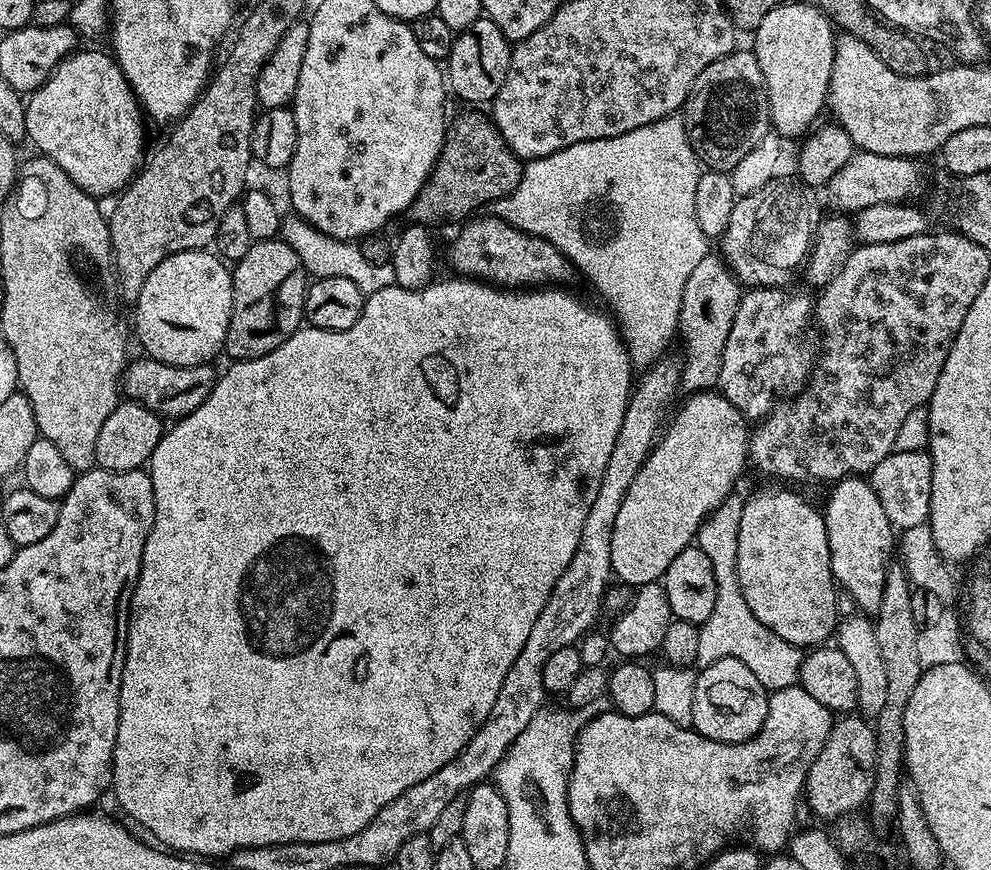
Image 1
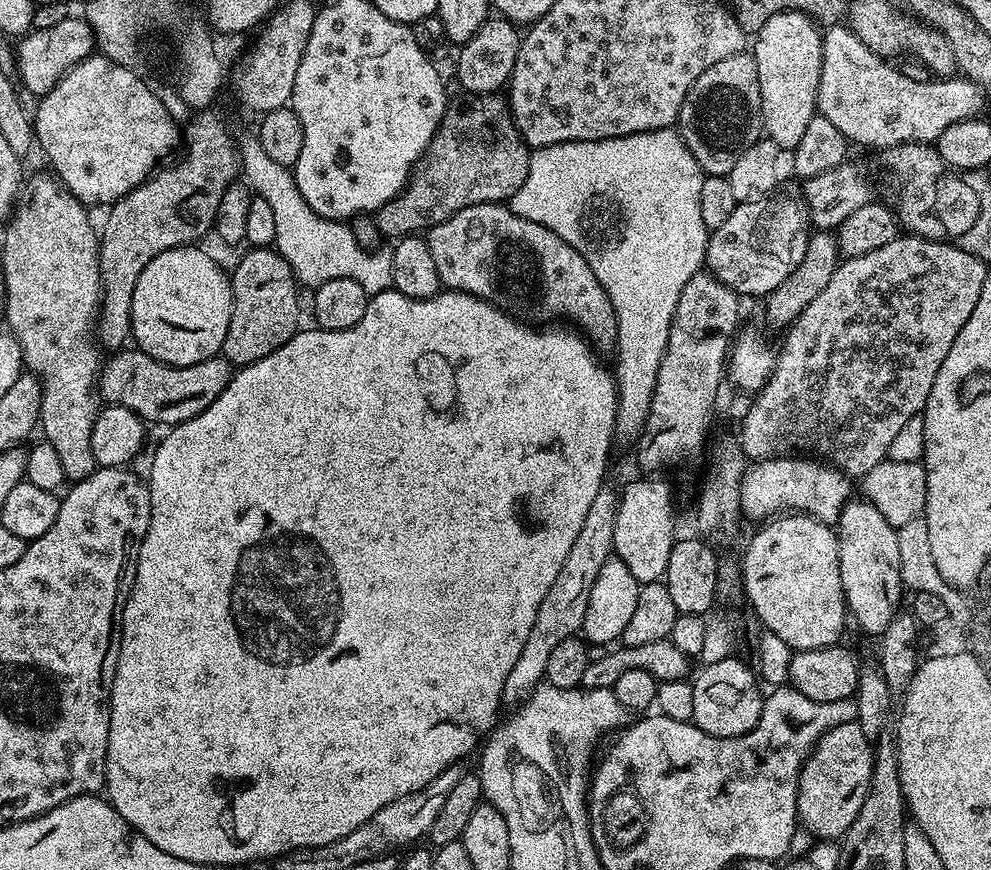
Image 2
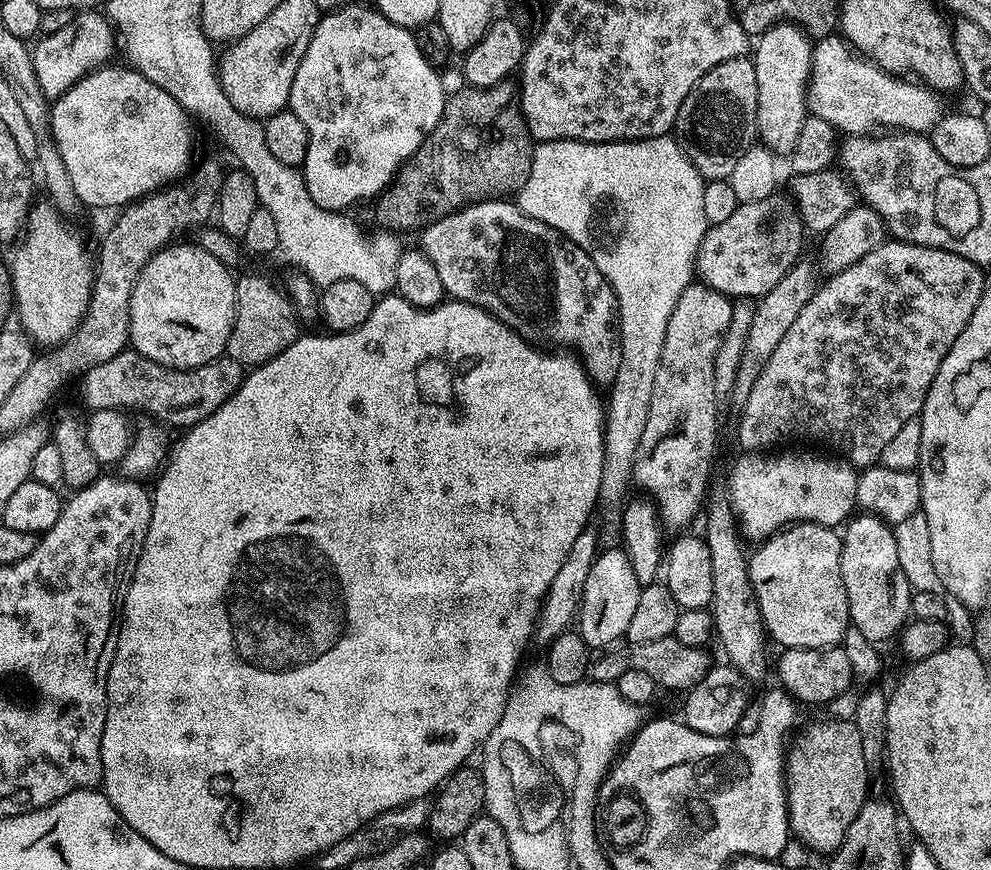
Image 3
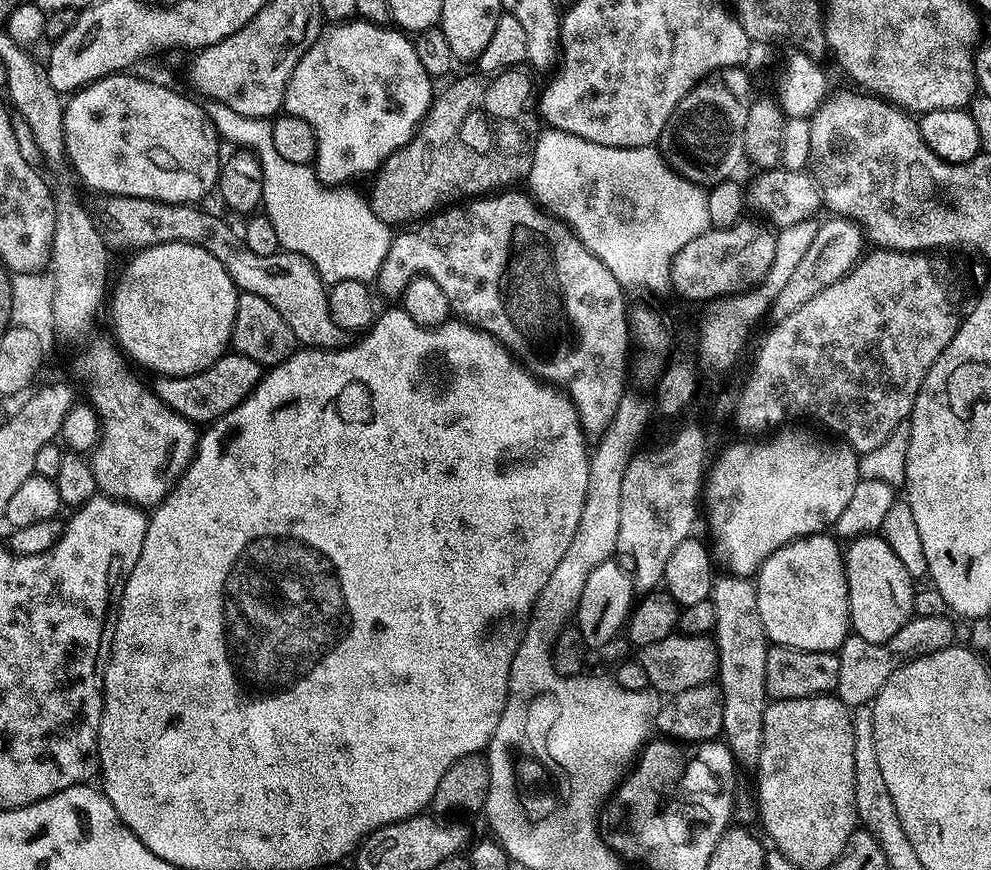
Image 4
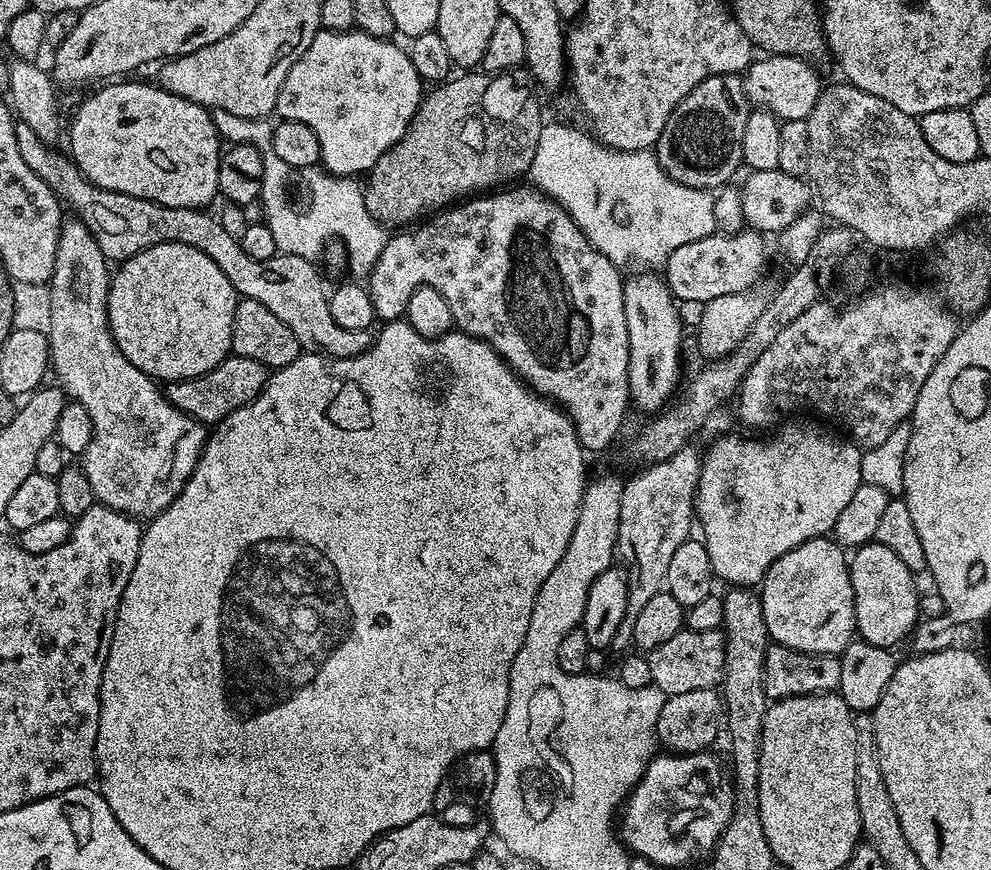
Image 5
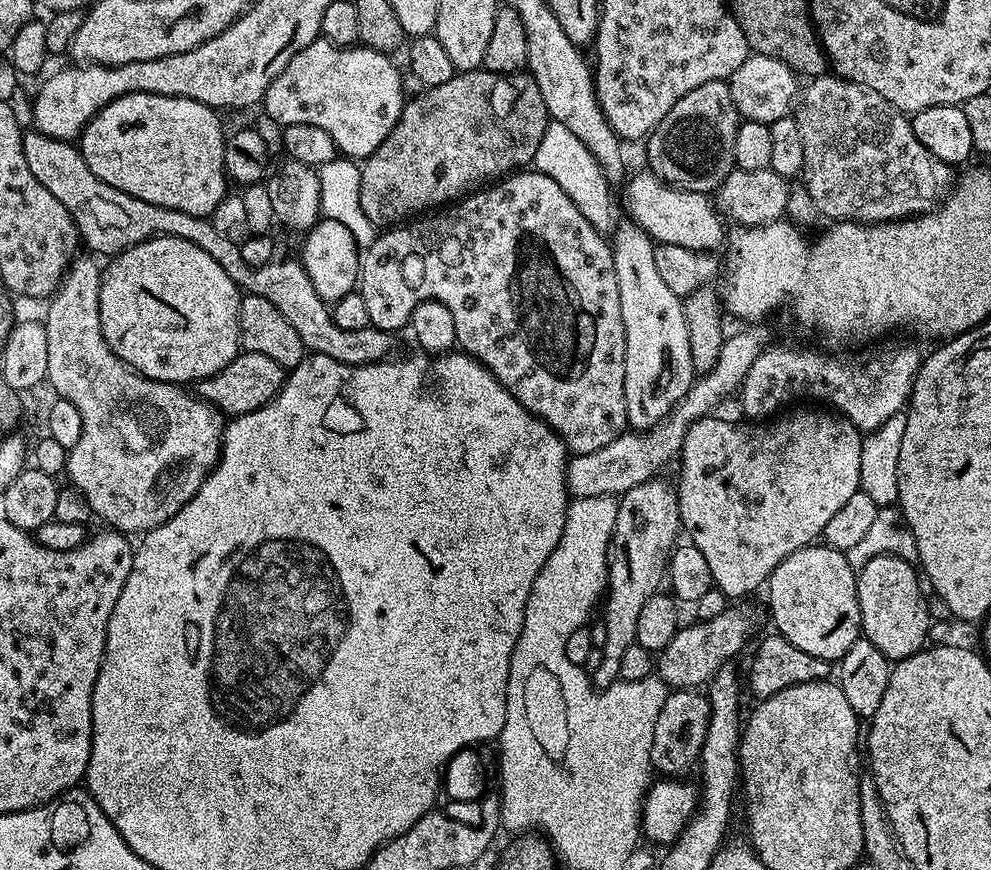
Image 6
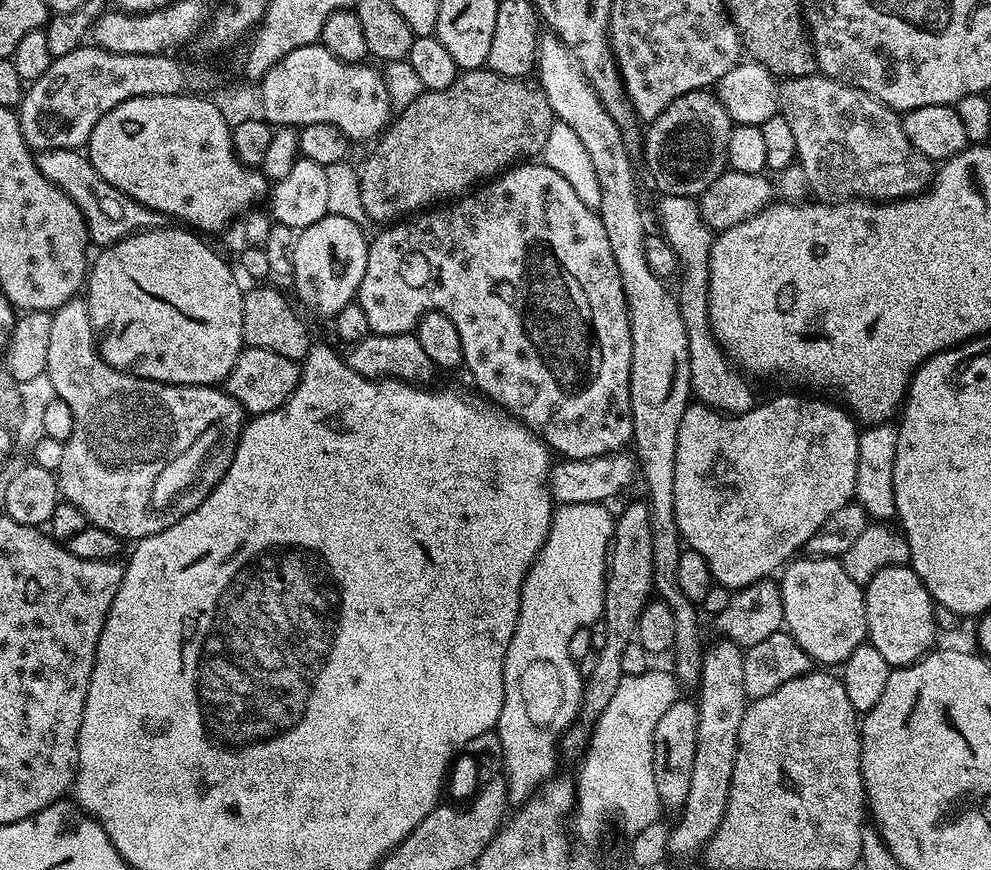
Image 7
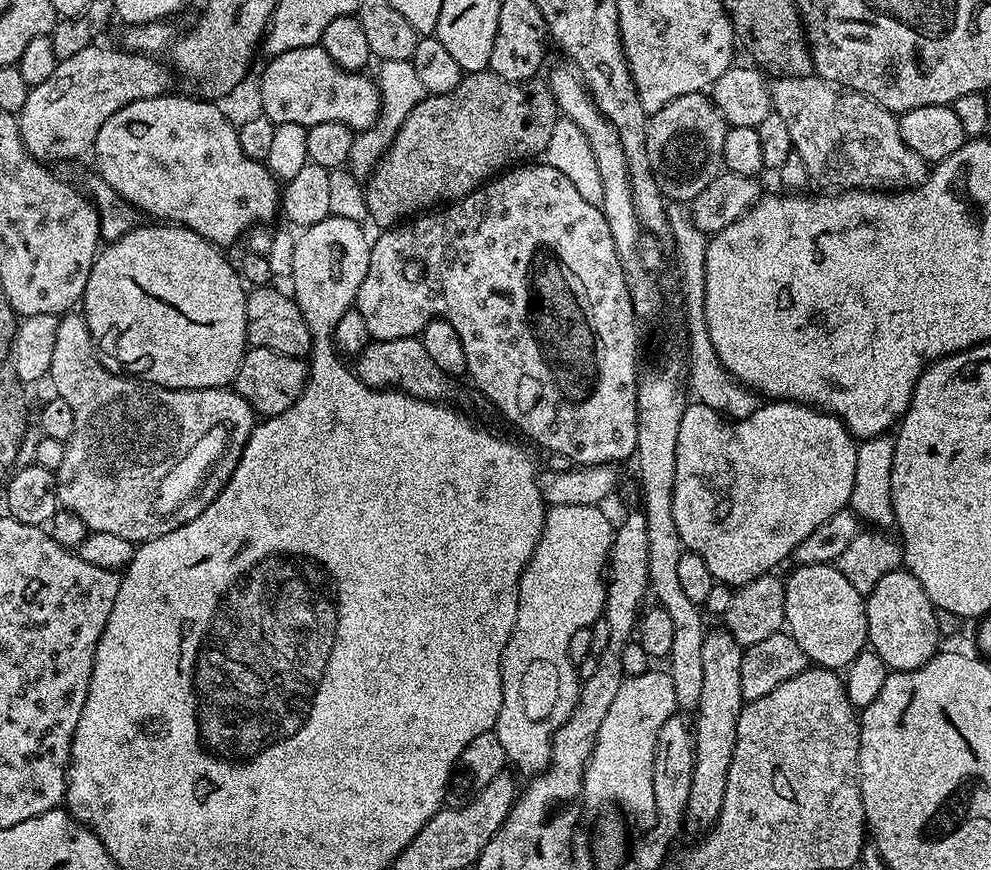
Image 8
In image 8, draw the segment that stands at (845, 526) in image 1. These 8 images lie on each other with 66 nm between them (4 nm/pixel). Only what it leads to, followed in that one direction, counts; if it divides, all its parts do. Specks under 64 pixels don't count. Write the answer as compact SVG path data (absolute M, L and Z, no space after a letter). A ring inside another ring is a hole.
M895 570L878 579L871 593L866 596L868 605L868 644L871 651L880 656L882 662L889 669L897 672L912 672L918 666L922 666L931 656L935 656L941 647L942 637L936 621L936 608L930 602L926 590L907 570Z

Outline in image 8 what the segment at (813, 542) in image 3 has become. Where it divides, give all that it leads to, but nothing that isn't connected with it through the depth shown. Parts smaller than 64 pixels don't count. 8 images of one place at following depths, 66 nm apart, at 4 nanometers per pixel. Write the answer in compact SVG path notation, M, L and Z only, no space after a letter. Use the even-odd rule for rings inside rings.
M835 563L801 564L793 567L792 577L787 577L784 593L786 610L784 622L787 631L802 646L813 665L833 670L847 669L848 665L868 644L868 605L866 596L854 590L853 583L842 574Z

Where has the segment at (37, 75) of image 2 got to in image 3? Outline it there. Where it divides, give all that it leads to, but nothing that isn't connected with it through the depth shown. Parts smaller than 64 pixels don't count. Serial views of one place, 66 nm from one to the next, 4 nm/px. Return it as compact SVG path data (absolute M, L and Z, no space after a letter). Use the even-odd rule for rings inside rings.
M80 10L73 15L72 21L63 30L49 36L41 35L35 44L31 53L34 74L38 74L38 86L47 100L55 102L59 96L66 94L66 90L70 90L70 86L77 84L89 72L105 67L111 61L108 59L115 48L117 51L118 36L112 20L103 11Z

